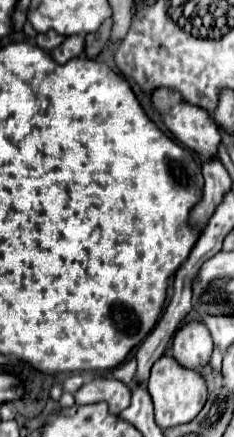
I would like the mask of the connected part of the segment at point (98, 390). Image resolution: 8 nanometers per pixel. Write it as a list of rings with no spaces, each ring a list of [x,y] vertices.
[[[96,377],[88,383],[84,383],[76,391],[76,403],[78,405],[90,405],[90,403],[100,403],[106,401],[110,405],[110,413],[118,415],[122,409],[130,405],[130,389],[118,379],[110,377]]]

